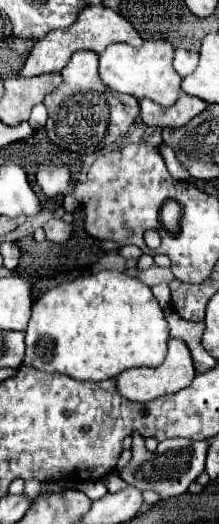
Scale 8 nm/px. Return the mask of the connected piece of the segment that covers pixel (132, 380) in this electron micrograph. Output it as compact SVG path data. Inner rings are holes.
M169 339L169 351L165 357L165 363L159 367L139 367L139 369L127 369L123 373L119 373L115 377L117 381L117 391L131 399L131 401L153 401L161 395L169 395L175 391L181 391L183 387L187 387L195 377L195 369L193 369L193 361L191 361L191 353L189 349L183 345L183 341L177 339Z

